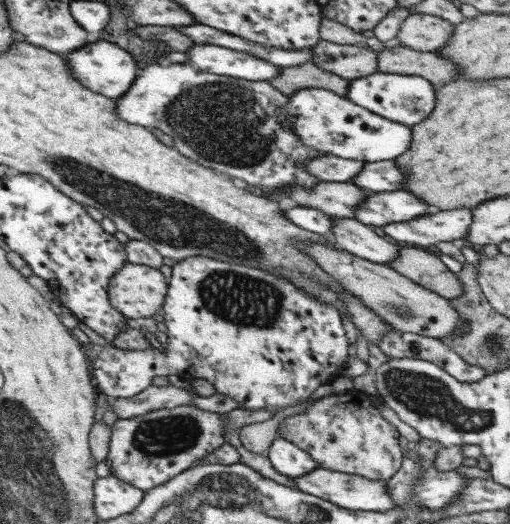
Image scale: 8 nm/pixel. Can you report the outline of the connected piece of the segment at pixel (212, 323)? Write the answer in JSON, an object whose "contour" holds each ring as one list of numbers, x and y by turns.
{"contour":[[206,256,177,261,168,280,161,314,167,328,167,344,162,344,163,352,152,346,151,349,127,352,107,346,103,352,93,354,91,374,98,392,108,398,131,398,152,386,156,376,175,375,184,381,203,378,215,386,217,393,237,401,240,408,274,411,274,408,298,404,319,386,338,377,349,357,349,340,335,308,298,289,290,280,251,266]]}

